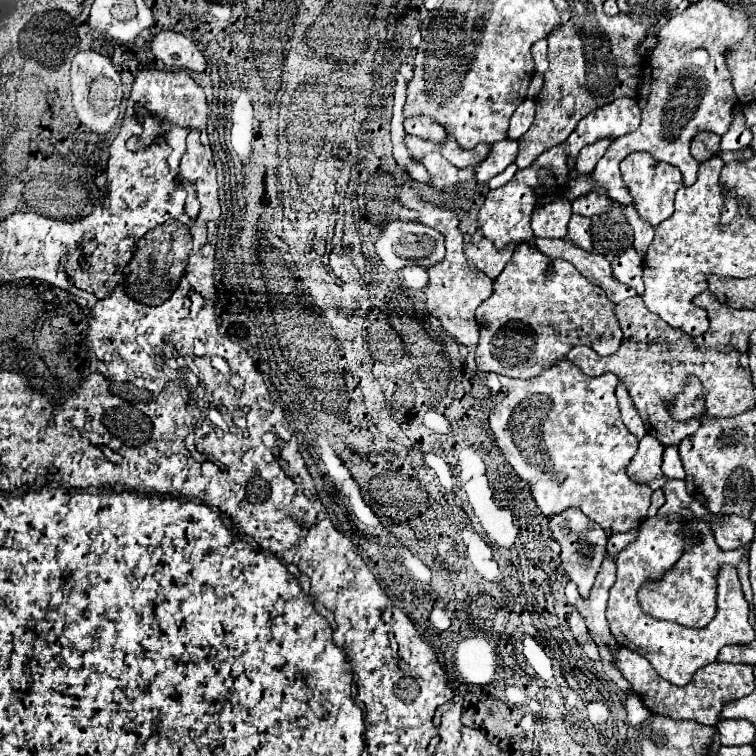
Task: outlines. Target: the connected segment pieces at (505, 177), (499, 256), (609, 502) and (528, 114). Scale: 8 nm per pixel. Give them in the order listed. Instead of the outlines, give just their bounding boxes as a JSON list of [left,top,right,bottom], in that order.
[[488,163,518,189],[466,237,516,279],[488,359,652,537],[506,99,534,141]]

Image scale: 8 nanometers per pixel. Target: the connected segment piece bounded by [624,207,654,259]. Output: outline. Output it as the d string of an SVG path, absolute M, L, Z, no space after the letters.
M624 207L624 215L628 217L628 223L632 225L634 233L633 247L644 259L647 249L650 243L652 243L652 237L654 237L654 227L652 227L650 223L646 223L646 221L638 215L638 211L636 211L634 207Z

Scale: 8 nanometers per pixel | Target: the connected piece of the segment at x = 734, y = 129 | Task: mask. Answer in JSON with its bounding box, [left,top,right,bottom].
[720,109,752,151]

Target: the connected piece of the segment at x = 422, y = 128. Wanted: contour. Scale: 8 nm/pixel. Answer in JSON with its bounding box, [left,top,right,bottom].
[404,115,446,143]

